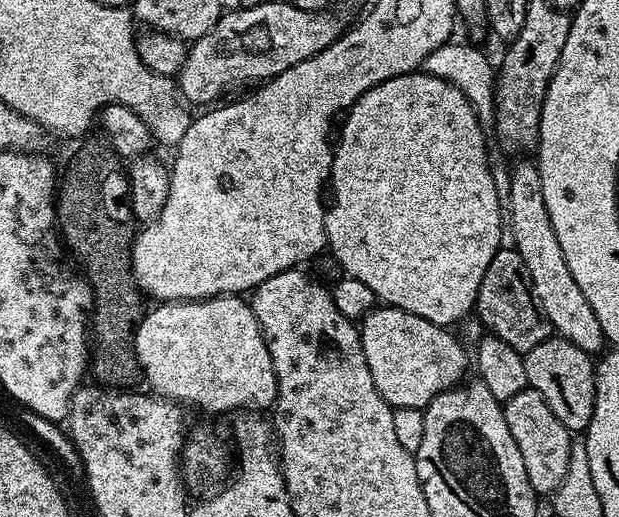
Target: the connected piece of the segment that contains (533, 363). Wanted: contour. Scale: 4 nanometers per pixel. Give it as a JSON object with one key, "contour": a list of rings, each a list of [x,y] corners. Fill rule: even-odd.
{"contour":[[[553,335],[524,354],[524,366],[528,388],[546,399],[550,411],[562,419],[564,426],[570,431],[587,430],[596,406],[596,366],[590,354],[565,337]]]}

